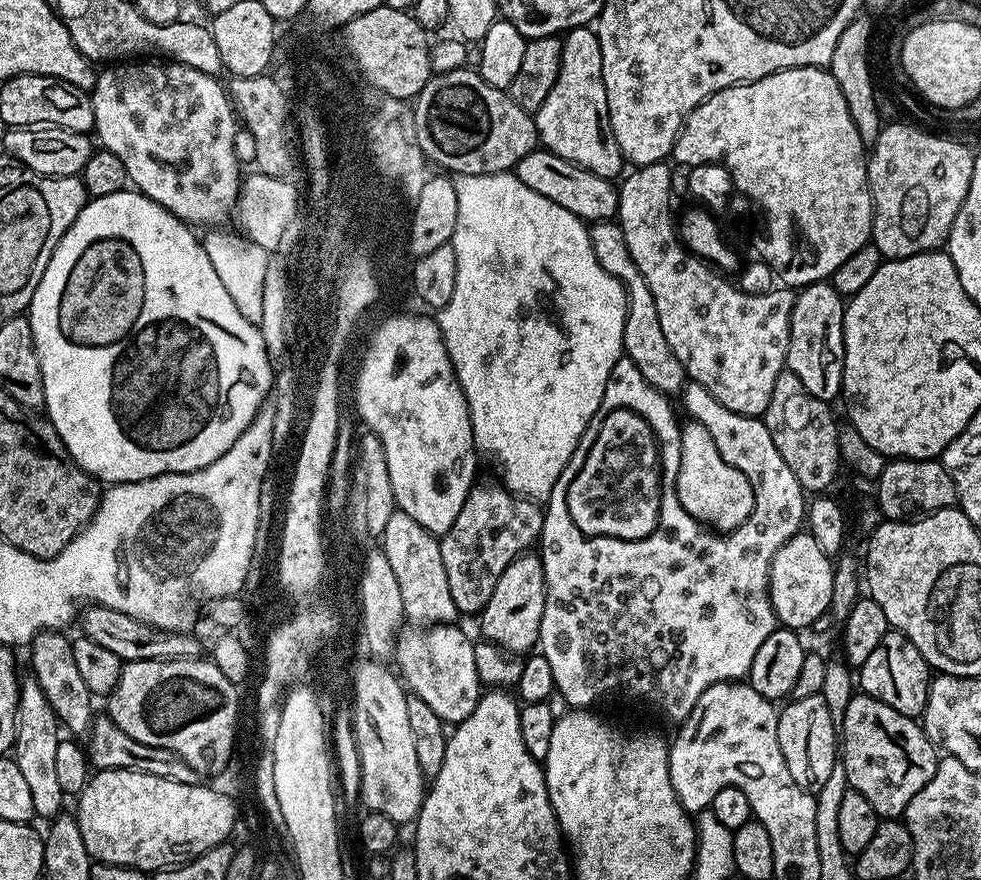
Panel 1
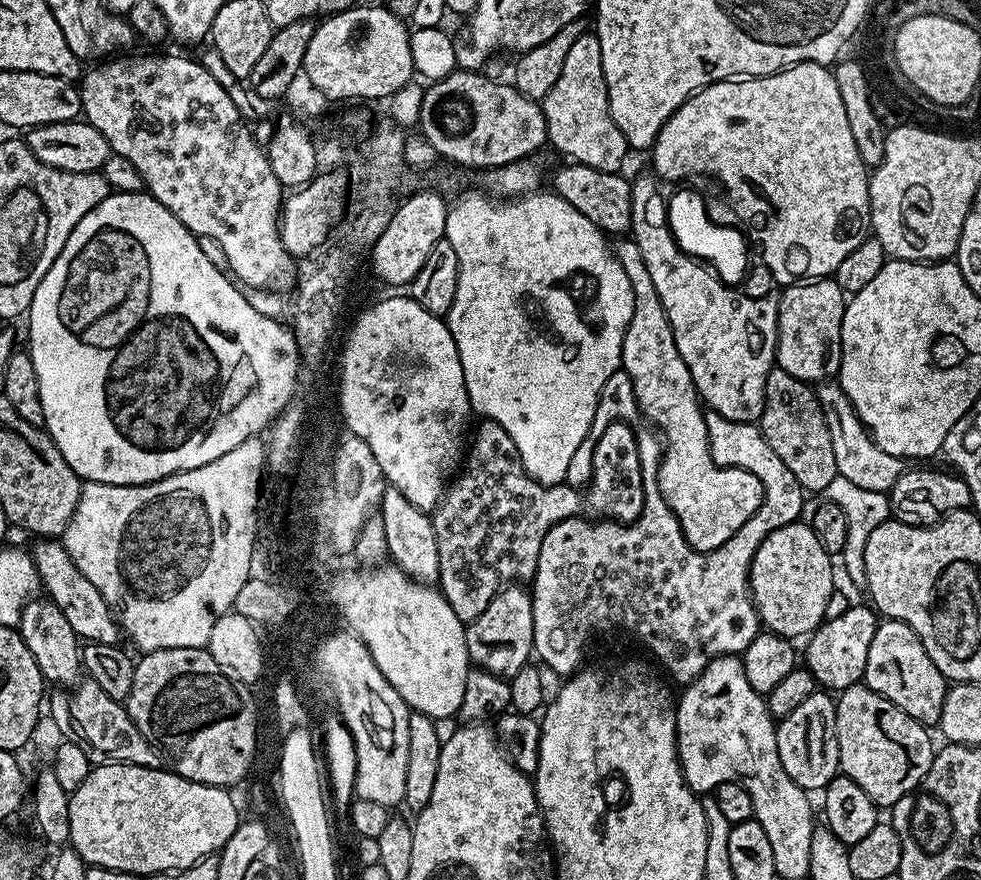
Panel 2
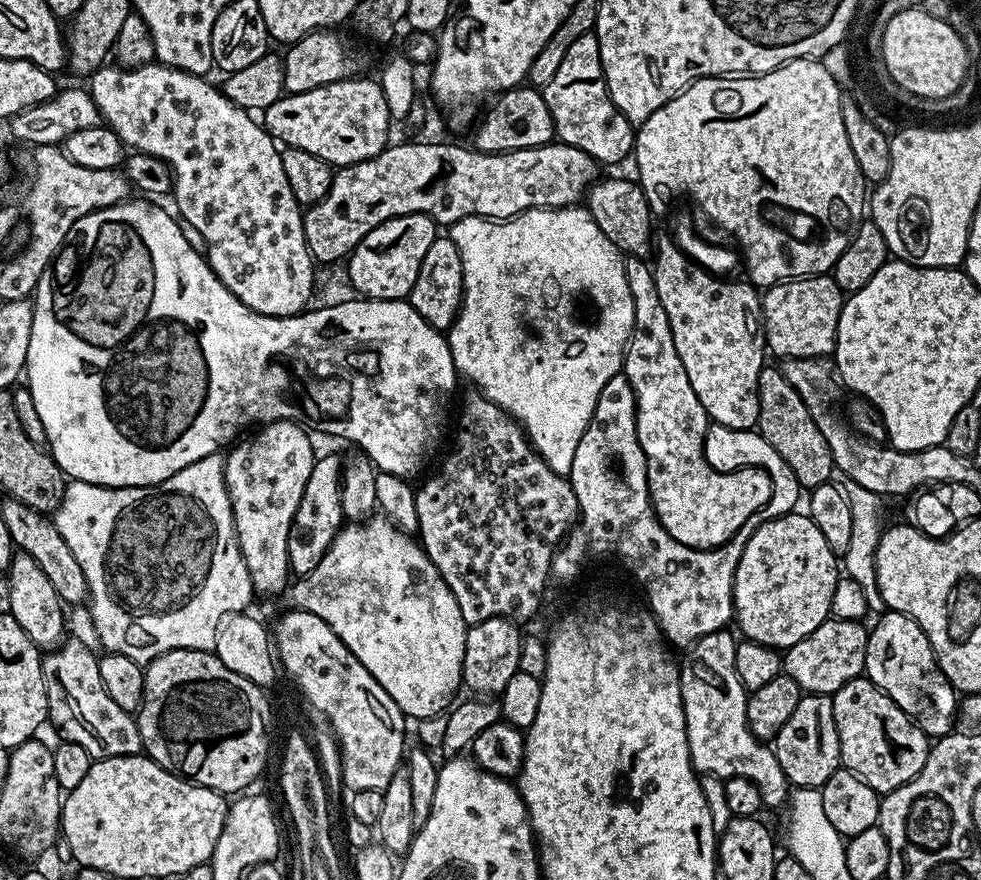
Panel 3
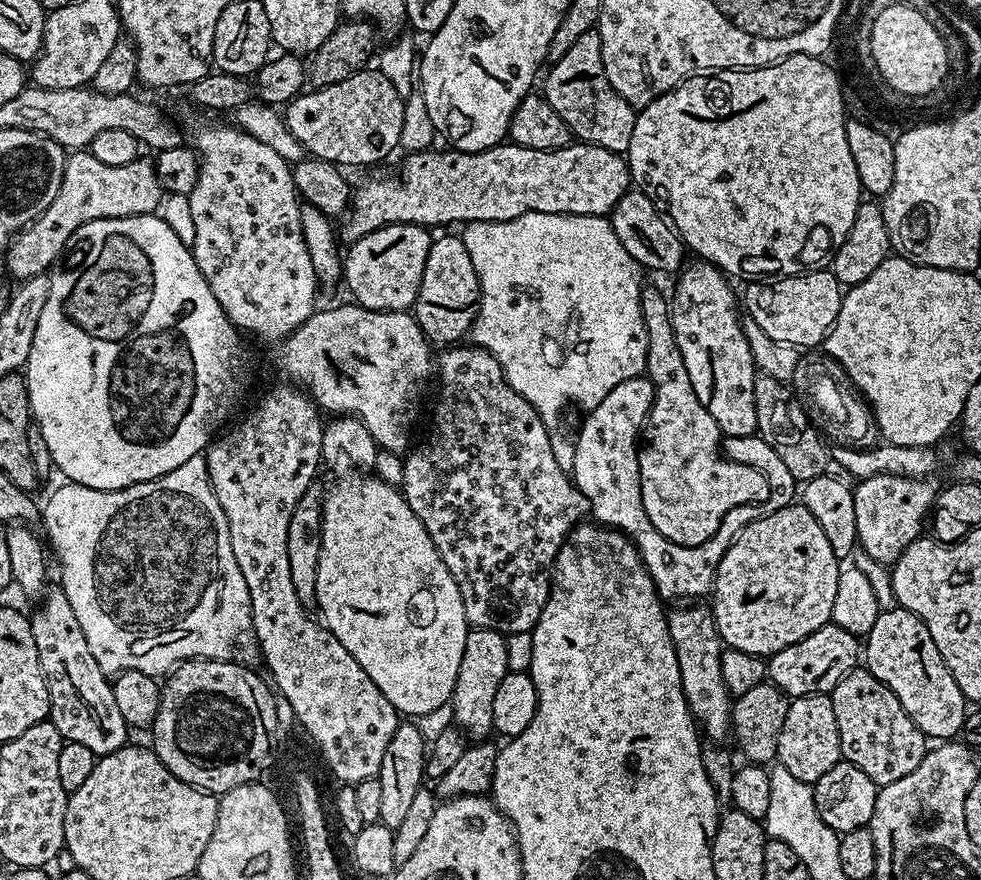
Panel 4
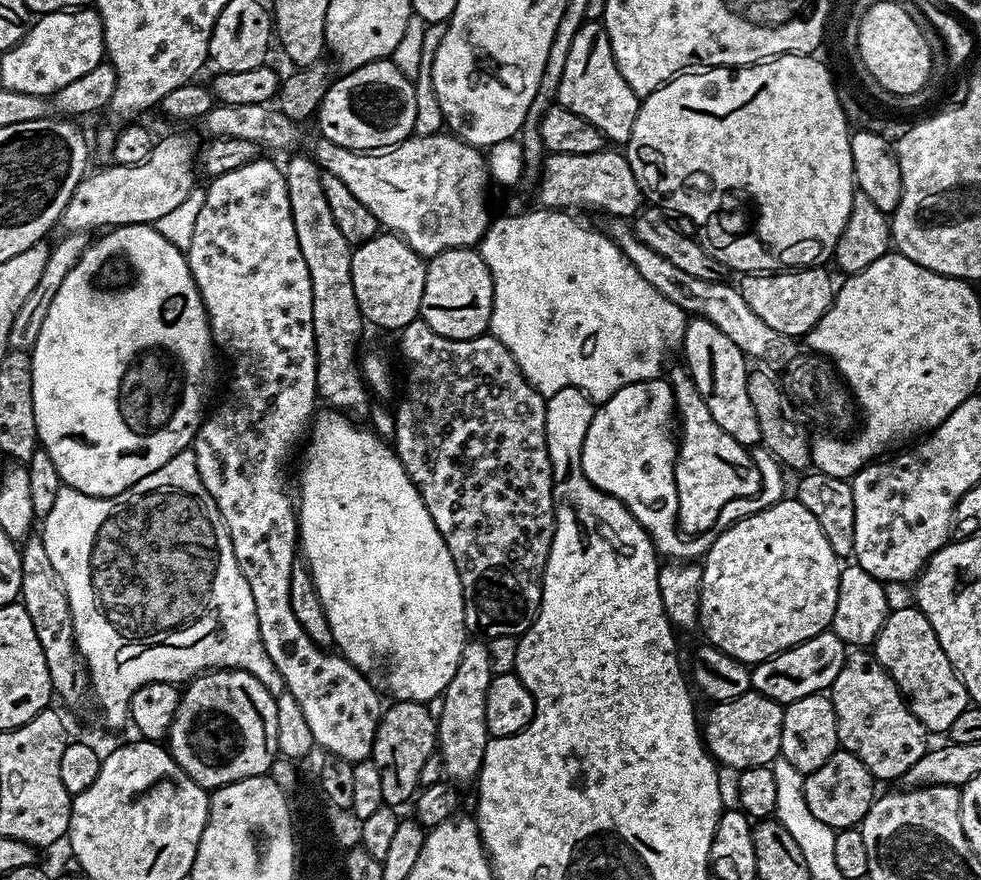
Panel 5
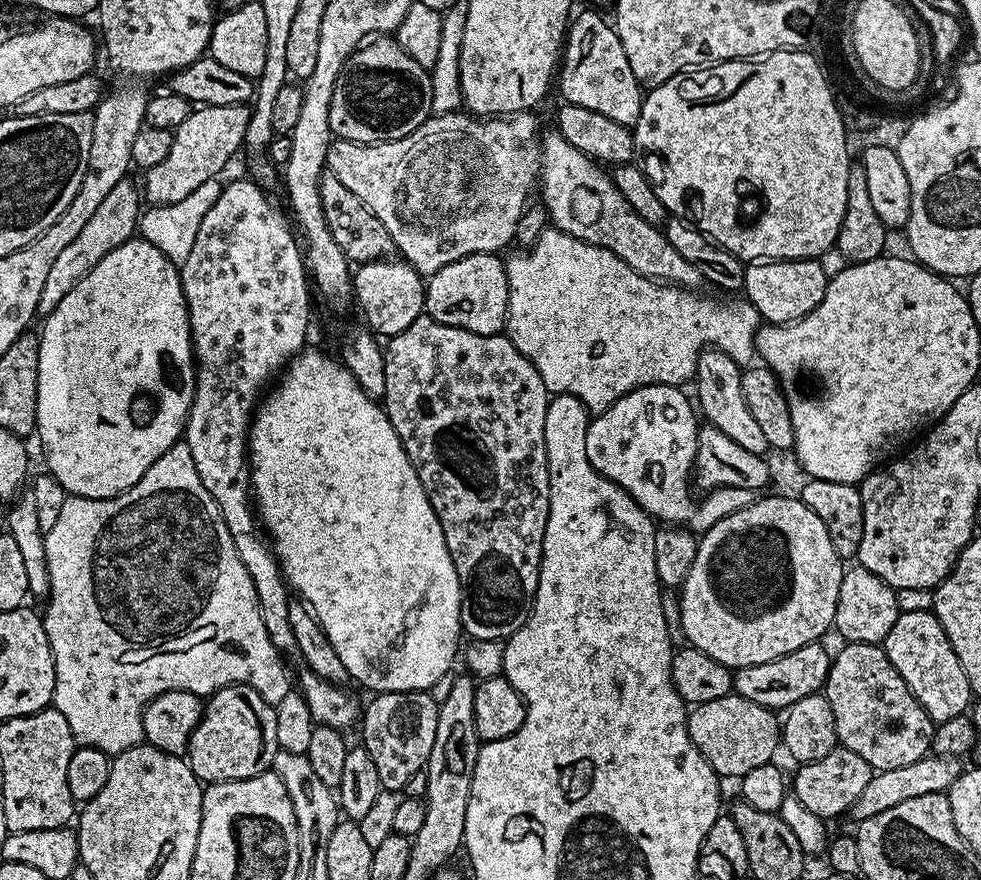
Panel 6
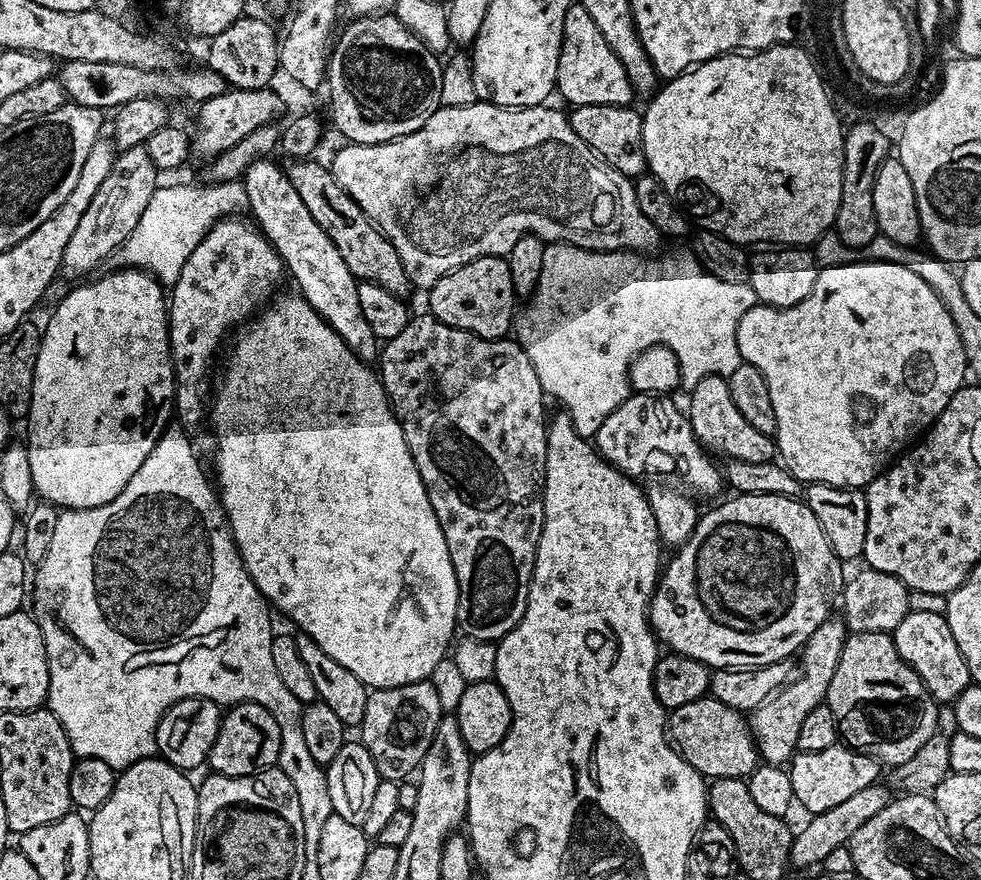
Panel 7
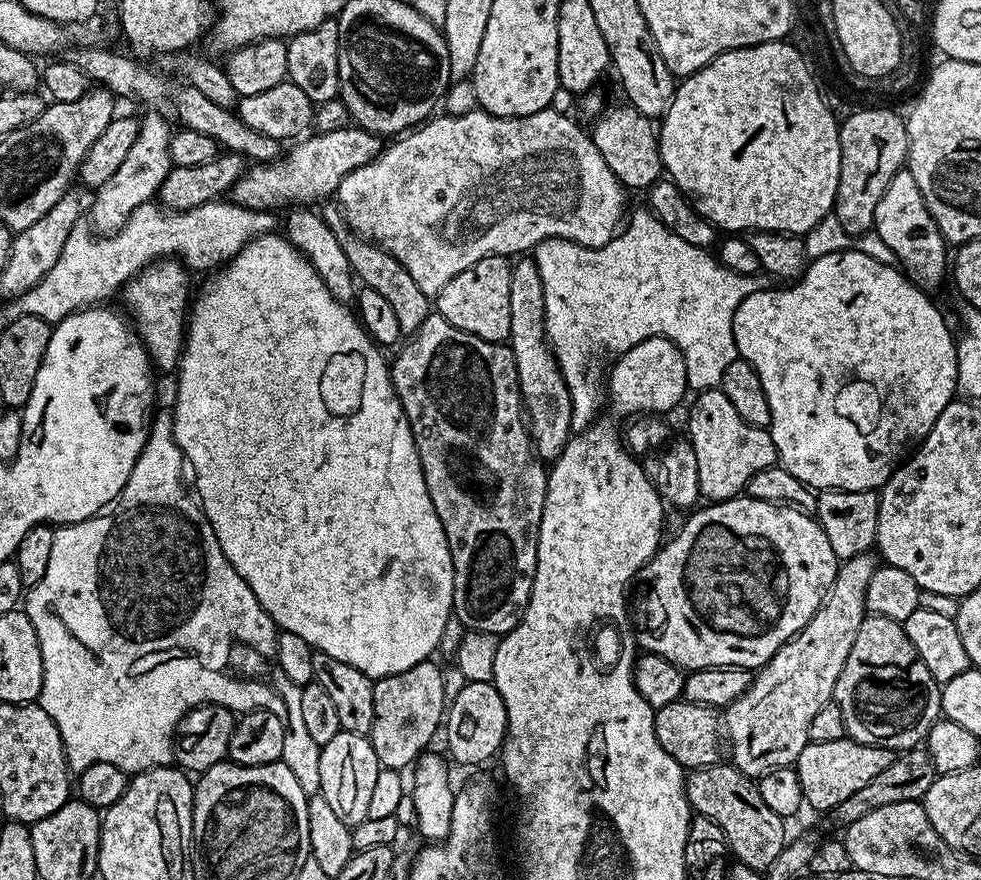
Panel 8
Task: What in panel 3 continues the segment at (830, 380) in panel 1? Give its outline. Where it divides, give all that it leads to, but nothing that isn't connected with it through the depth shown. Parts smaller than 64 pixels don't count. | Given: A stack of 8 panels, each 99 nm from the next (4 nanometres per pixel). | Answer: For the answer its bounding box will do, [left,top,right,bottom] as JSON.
[760,274,845,360]

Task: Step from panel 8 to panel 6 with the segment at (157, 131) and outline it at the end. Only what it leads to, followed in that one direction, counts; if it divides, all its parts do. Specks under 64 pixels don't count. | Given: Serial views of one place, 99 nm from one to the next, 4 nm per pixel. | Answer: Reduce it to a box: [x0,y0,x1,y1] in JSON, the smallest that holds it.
[36,178,142,318]

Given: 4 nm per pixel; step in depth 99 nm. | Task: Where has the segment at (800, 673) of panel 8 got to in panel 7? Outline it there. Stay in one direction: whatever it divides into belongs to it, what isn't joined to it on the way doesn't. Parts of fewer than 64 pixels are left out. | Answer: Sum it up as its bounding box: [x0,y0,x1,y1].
[750,618,850,765]

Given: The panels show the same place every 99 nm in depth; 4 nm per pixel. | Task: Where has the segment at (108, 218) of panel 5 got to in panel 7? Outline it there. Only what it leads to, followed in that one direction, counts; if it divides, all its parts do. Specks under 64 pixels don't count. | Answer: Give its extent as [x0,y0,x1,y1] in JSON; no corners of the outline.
[191,87,284,162]

